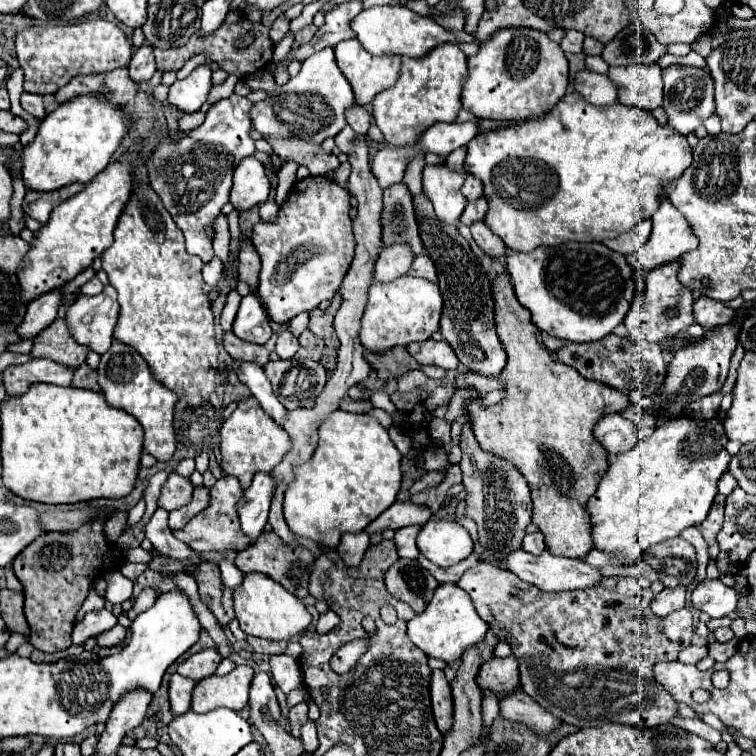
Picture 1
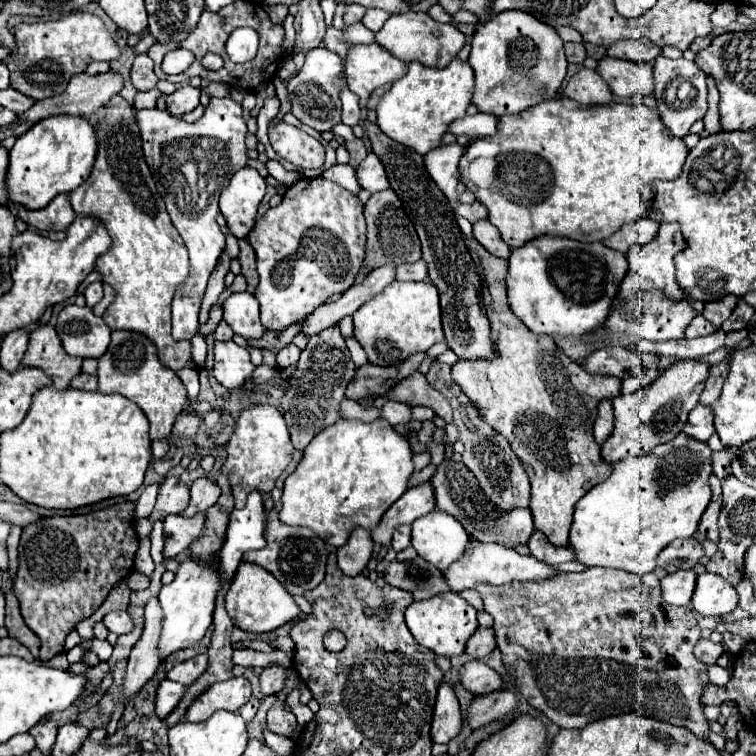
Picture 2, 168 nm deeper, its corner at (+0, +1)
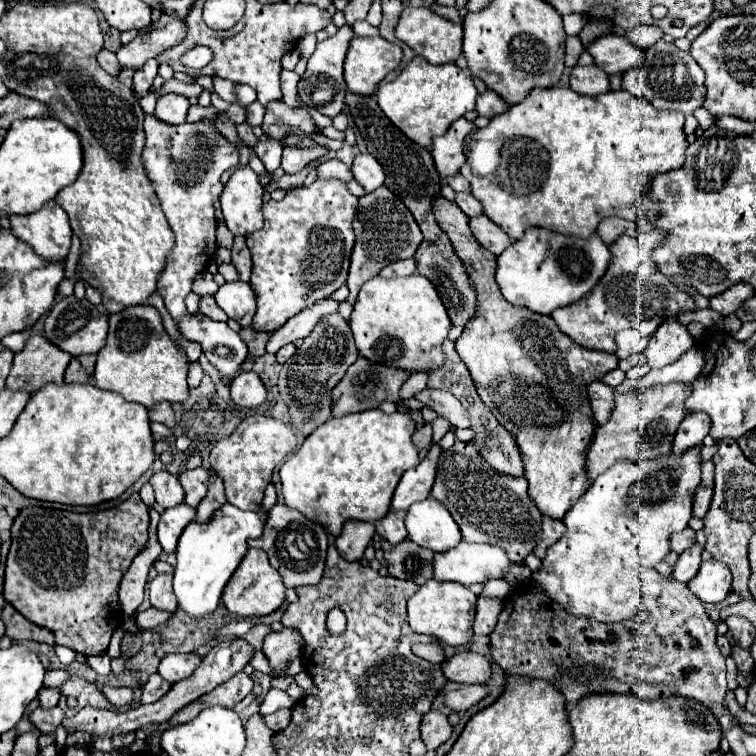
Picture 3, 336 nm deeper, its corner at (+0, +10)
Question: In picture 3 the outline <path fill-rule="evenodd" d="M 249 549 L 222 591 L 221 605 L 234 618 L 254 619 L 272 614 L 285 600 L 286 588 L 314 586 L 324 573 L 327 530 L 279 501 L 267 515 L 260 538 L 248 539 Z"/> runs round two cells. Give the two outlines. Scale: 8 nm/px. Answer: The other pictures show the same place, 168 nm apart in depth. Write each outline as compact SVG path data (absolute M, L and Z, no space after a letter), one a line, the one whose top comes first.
M279 501L267 515L266 524L260 538L248 539L249 547L254 547L268 554L272 567L277 570L287 588L314 586L320 583L324 573L327 548L329 547L327 530L312 522Z
M249 547L242 562L226 583L222 591L221 605L226 607L234 618L254 619L260 616L272 614L280 608L285 600L284 591L286 585L277 570L272 567L268 554L263 550Z

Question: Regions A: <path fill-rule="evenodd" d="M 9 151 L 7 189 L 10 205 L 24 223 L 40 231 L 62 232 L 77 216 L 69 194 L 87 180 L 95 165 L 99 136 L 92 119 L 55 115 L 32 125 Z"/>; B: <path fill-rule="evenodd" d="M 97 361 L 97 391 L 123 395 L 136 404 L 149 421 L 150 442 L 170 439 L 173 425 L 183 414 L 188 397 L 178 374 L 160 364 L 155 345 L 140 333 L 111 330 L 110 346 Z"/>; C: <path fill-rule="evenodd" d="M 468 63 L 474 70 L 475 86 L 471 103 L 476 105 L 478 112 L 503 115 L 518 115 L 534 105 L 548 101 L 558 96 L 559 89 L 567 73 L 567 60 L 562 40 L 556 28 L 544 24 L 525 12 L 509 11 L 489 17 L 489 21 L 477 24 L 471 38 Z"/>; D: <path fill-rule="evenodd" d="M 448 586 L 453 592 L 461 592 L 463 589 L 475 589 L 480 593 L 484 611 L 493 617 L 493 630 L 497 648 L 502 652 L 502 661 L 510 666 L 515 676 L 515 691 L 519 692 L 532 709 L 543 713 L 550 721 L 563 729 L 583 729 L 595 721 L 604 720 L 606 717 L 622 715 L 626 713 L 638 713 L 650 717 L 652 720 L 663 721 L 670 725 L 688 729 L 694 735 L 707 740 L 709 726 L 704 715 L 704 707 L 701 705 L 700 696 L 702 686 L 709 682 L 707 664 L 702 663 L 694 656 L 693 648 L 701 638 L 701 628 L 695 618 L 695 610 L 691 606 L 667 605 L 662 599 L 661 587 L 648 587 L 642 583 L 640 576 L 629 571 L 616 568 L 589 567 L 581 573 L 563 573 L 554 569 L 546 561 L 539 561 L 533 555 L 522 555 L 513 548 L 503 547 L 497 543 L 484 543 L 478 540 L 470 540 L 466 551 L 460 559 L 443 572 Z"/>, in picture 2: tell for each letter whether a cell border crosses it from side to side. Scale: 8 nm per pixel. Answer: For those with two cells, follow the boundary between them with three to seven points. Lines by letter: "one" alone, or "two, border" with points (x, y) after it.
A: two, border (68, 194), (65, 192), (56, 194), (41, 208), (29, 208), (23, 205), (15, 207)
B: one
C: one
D: two, border (563, 575), (536, 581), (511, 580), (499, 585), (478, 581), (473, 587)

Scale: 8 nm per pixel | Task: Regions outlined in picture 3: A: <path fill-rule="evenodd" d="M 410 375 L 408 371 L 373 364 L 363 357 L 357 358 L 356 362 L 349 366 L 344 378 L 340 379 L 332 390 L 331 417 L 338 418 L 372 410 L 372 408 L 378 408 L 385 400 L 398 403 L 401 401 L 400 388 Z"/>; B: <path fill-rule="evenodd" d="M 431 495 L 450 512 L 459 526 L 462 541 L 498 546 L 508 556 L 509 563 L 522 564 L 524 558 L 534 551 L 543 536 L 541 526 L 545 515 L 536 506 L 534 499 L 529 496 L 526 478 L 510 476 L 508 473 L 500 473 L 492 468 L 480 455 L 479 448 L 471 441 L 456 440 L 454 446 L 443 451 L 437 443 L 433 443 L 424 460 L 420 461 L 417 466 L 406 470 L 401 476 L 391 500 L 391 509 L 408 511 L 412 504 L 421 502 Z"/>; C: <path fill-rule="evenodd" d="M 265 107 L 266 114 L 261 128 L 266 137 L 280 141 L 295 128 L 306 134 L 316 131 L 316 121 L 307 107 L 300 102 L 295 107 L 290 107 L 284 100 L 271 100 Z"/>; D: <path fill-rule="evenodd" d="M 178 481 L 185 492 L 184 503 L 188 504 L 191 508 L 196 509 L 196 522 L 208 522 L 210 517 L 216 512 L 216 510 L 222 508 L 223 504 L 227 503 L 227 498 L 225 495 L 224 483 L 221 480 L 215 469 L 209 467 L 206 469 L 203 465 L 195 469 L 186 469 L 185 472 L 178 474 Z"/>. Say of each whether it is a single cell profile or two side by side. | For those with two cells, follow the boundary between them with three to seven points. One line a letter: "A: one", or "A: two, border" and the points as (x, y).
A: one
B: two, border (443, 451), (439, 455), (436, 464), (436, 473), (430, 490), (431, 494)
C: one
D: two, border (208, 469), (207, 492), (194, 508)

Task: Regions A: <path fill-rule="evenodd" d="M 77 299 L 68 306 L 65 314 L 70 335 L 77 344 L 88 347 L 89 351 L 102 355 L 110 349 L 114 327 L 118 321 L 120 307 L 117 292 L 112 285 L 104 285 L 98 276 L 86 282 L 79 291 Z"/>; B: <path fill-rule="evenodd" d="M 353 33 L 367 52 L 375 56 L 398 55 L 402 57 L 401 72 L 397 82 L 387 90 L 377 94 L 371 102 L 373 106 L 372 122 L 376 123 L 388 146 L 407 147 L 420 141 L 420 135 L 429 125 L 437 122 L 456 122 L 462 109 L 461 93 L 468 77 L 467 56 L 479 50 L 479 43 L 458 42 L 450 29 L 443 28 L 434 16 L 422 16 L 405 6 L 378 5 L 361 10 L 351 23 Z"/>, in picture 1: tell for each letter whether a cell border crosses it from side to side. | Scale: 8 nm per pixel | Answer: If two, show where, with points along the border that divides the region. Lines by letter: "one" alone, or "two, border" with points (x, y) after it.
A: two, border (105, 285), (101, 292), (95, 295), (79, 295)
B: two, border (402, 57), (422, 57), (437, 45), (446, 42), (454, 43), (466, 57)

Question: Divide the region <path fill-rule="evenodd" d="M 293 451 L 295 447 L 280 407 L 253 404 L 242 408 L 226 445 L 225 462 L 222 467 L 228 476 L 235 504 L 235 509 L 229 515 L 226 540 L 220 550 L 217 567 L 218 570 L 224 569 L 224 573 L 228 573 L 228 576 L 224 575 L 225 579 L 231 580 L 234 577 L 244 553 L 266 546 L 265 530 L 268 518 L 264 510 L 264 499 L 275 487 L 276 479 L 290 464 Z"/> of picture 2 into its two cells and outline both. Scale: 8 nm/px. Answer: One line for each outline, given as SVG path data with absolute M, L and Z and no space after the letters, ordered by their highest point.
M253 404L242 408L226 445L225 462L222 467L223 472L228 476L235 509L244 507L248 494L252 491L259 490L262 494L269 495L275 487L276 479L290 464L293 451L295 447L280 407Z
M255 490L248 494L244 507L234 509L229 515L226 540L219 554L217 569L228 573L225 579L231 580L242 562L244 553L256 551L266 546L265 530L267 513L264 508L266 495Z

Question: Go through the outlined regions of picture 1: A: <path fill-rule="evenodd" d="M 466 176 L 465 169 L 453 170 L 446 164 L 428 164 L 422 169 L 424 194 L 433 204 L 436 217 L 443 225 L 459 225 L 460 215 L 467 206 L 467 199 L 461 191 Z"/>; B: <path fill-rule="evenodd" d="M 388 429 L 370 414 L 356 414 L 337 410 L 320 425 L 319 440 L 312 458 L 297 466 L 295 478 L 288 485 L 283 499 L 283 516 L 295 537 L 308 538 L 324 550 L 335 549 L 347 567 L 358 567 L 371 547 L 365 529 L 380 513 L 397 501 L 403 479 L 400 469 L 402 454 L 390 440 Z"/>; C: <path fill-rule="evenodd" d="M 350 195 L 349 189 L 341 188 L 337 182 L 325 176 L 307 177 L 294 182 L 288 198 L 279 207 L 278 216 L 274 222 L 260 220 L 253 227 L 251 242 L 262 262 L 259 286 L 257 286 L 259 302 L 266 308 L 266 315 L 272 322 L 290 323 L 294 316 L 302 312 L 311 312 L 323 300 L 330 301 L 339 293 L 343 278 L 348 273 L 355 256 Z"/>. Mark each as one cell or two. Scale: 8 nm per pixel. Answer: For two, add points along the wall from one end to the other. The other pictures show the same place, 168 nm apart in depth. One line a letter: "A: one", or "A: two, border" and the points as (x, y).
A: one
B: two, border (364, 531), (345, 532), (340, 537), (336, 549)
C: one

